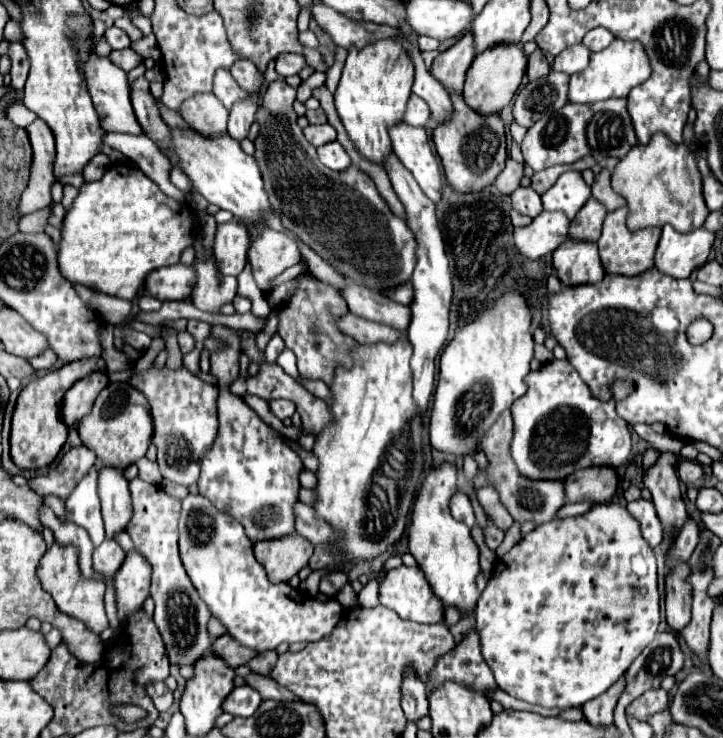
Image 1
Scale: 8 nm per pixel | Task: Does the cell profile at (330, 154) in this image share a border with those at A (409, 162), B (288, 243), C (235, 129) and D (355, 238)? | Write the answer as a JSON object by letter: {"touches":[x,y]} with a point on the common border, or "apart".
{"A":"apart","B":"apart","C":"apart","D":{"touches":[325,165]}}

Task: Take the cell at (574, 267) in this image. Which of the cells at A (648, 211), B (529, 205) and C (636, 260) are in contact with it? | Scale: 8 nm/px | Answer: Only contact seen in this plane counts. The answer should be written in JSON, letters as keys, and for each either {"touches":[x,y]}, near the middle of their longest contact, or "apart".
{"A":"apart","B":"apart","C":{"touches":[600,259]}}

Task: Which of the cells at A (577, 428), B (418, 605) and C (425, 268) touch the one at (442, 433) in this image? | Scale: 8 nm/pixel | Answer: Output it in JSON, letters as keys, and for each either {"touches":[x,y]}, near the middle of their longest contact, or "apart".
{"A":{"touches":[525,389]},"B":"apart","C":{"touches":[433,391]}}

